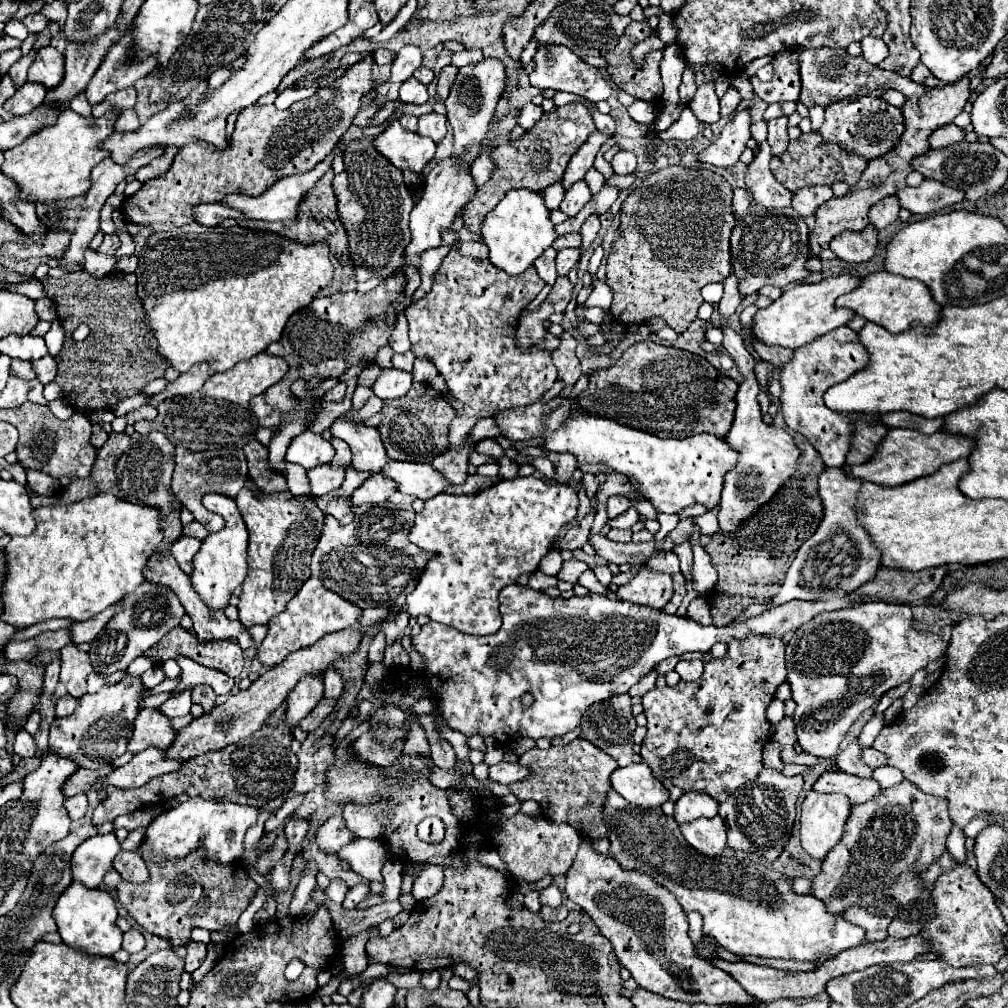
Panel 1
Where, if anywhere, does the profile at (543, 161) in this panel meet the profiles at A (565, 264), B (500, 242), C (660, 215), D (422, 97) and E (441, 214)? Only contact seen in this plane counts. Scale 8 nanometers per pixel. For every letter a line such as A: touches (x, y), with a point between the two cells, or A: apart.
A: apart
B: touches (503, 198)
C: apart
D: apart
E: touches (473, 197)

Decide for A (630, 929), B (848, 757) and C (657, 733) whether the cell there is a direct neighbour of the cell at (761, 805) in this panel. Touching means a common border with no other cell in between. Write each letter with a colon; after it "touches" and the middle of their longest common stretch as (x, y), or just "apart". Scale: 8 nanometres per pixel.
A: apart
B: apart
C: touches (742, 786)

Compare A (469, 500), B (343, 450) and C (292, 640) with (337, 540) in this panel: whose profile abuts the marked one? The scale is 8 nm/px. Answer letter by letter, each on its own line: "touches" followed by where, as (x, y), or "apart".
A: touches (426, 561)
B: apart
C: touches (336, 592)

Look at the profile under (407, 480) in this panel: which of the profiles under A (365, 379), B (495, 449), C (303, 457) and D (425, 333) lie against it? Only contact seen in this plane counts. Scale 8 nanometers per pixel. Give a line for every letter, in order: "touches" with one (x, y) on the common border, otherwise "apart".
A: apart
B: apart
C: apart
D: touches (441, 473)

